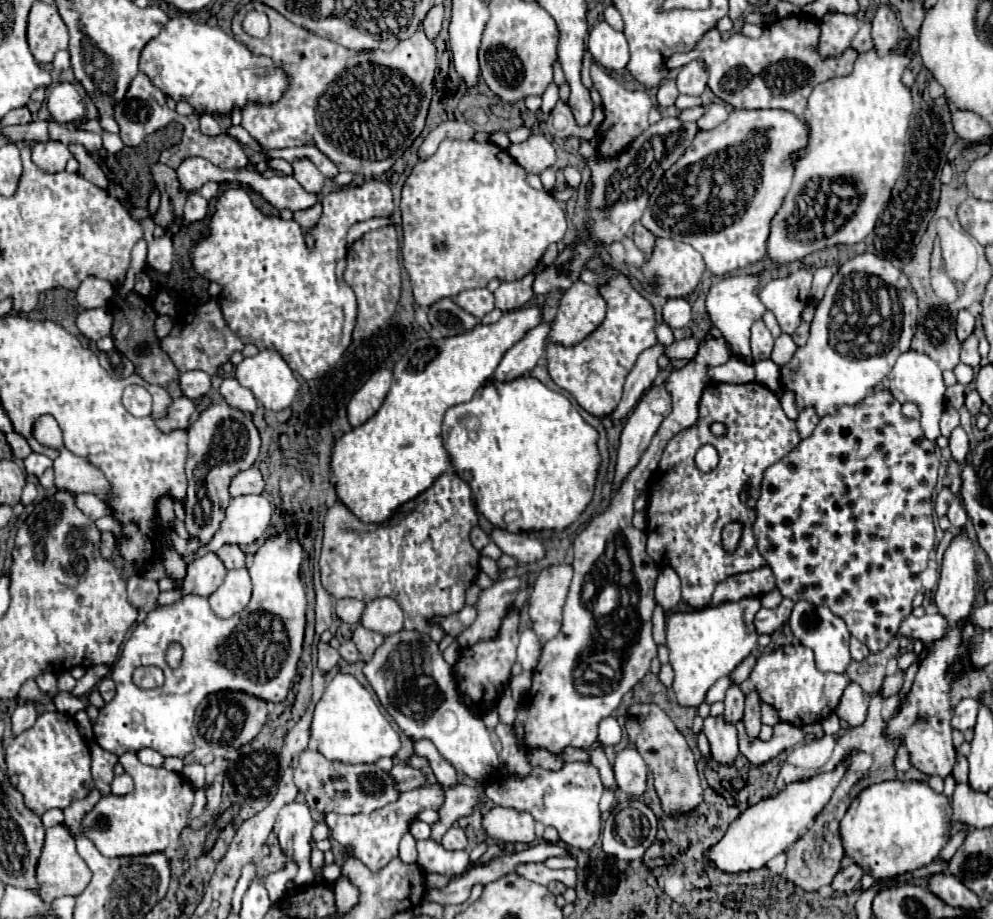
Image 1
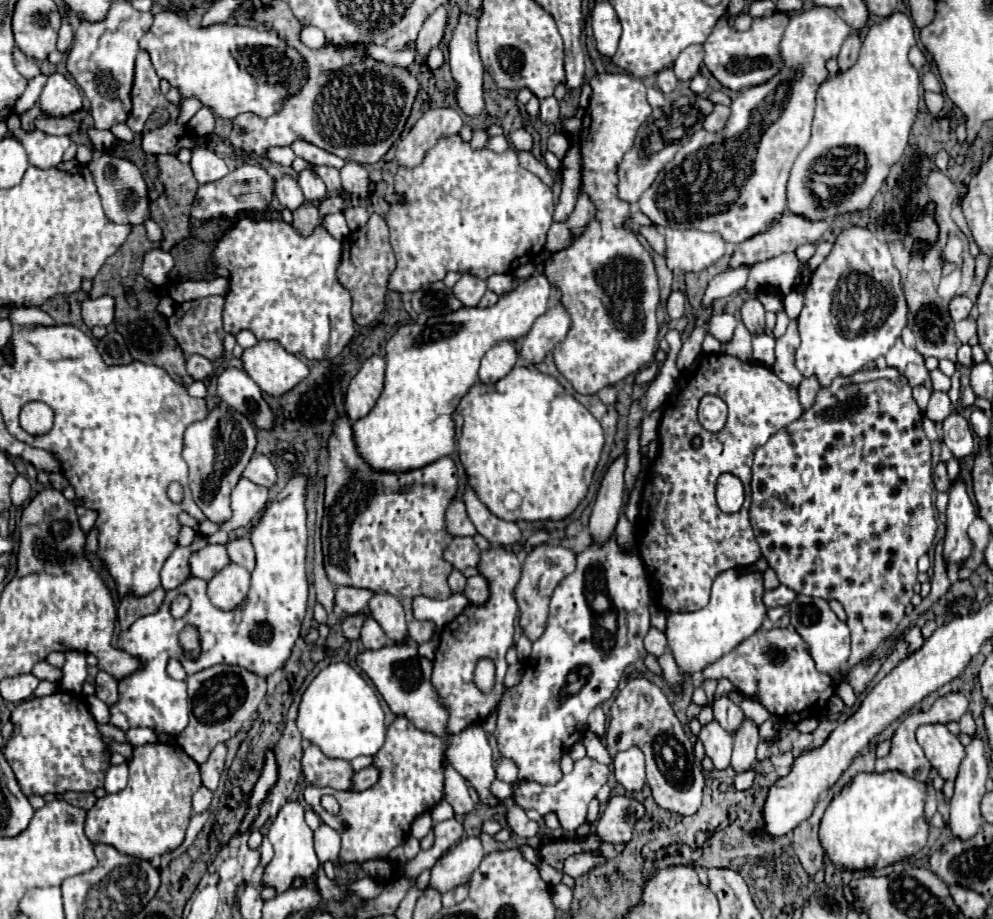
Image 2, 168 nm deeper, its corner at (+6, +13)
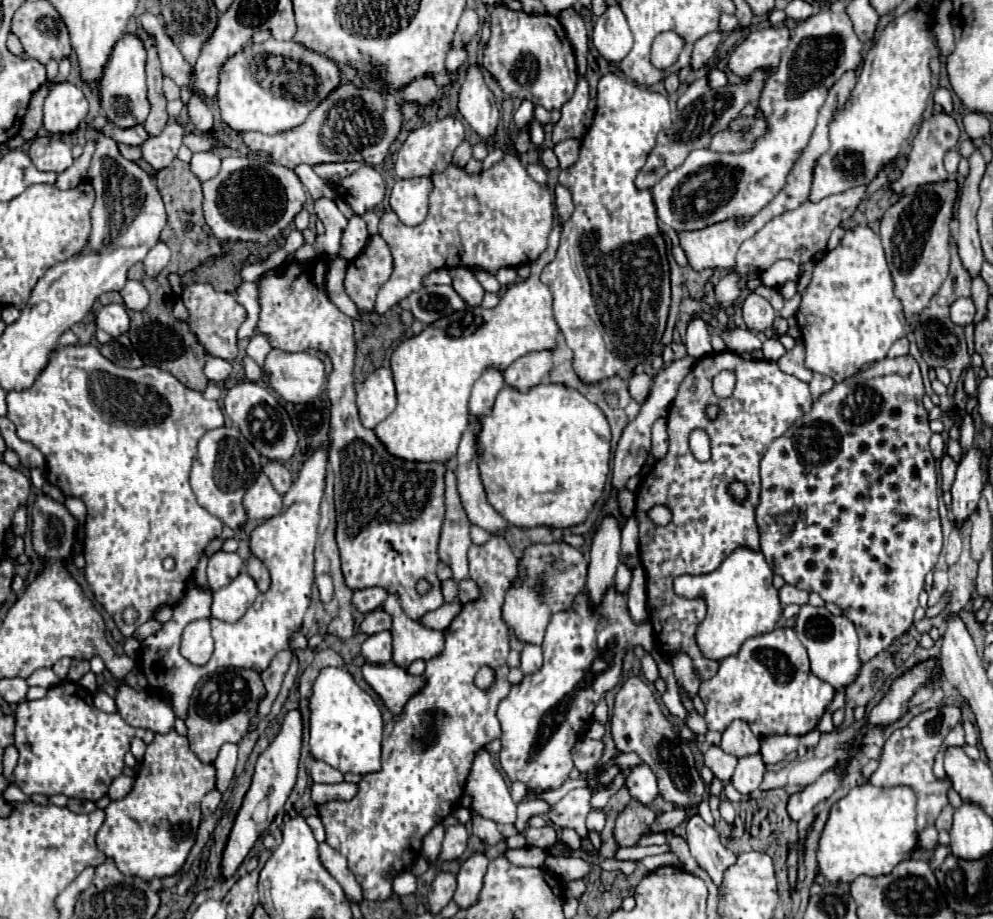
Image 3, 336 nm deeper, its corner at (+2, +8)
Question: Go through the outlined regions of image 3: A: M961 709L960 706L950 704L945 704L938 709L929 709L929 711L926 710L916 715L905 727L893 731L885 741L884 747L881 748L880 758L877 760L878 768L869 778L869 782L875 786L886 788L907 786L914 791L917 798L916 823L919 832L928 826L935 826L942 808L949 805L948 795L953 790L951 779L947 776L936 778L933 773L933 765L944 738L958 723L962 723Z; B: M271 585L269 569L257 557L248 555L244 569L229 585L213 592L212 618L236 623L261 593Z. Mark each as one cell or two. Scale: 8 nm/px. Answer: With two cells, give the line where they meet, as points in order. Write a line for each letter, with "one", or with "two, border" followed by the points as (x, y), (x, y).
A: one
B: two, border (244, 568), (253, 580), (261, 592)

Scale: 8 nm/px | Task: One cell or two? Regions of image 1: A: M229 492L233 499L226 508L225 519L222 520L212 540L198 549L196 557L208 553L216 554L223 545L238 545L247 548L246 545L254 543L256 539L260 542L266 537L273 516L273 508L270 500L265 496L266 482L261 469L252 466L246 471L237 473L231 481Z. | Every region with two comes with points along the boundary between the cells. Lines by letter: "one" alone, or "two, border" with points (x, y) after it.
A: two, border (264, 494), (252, 493), (232, 497)

